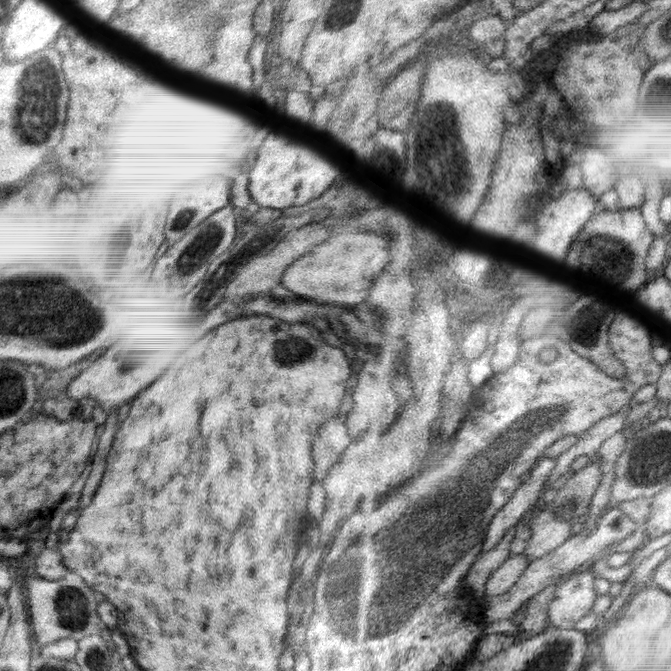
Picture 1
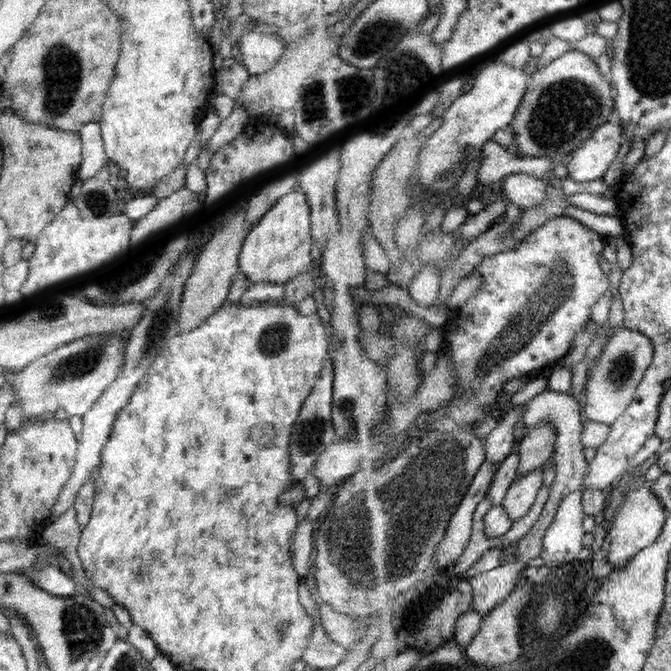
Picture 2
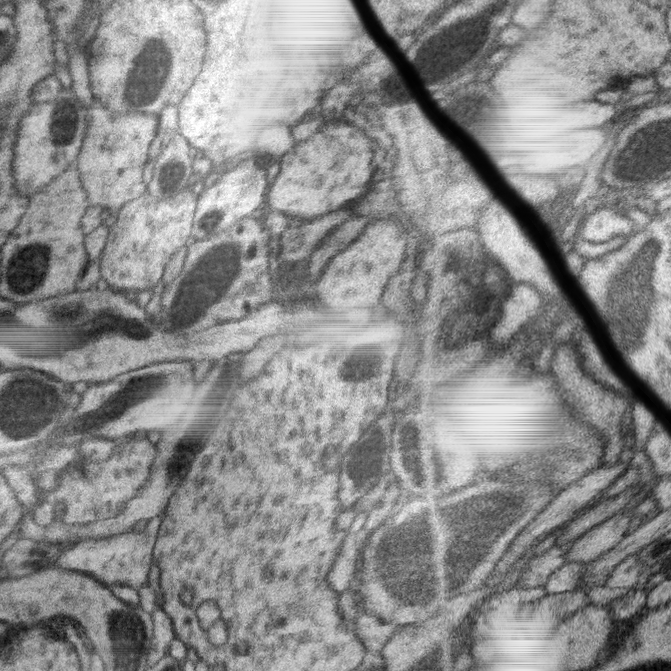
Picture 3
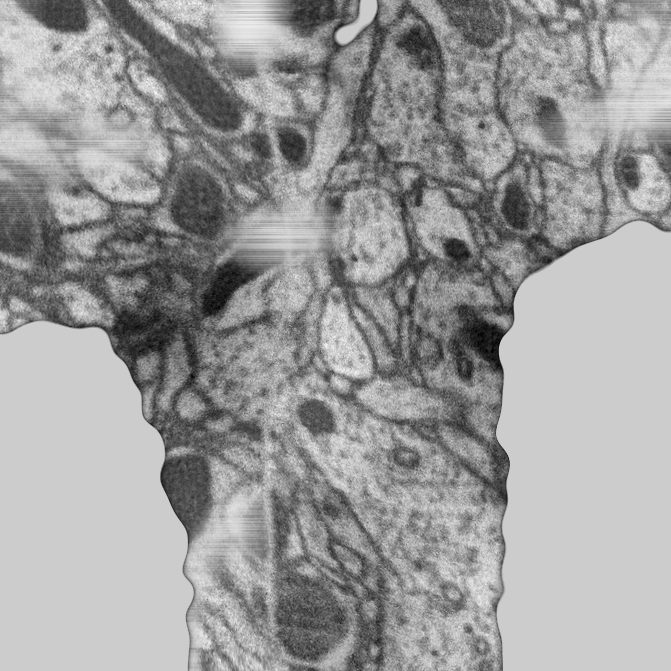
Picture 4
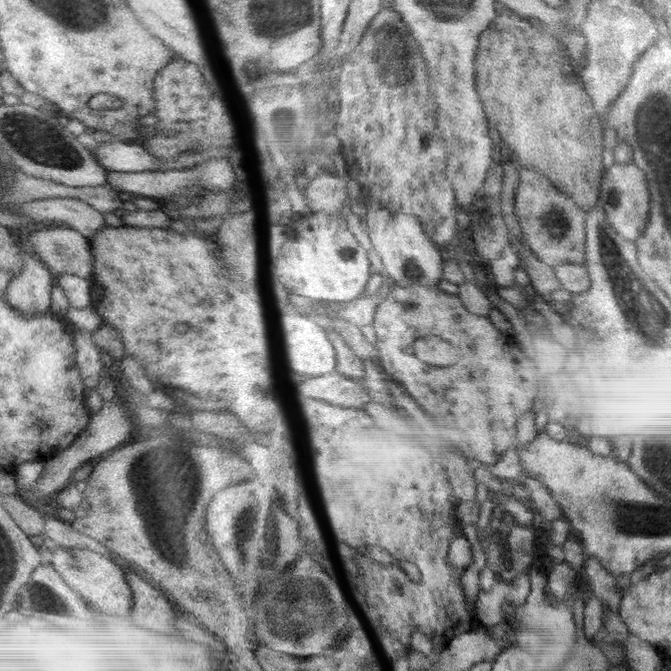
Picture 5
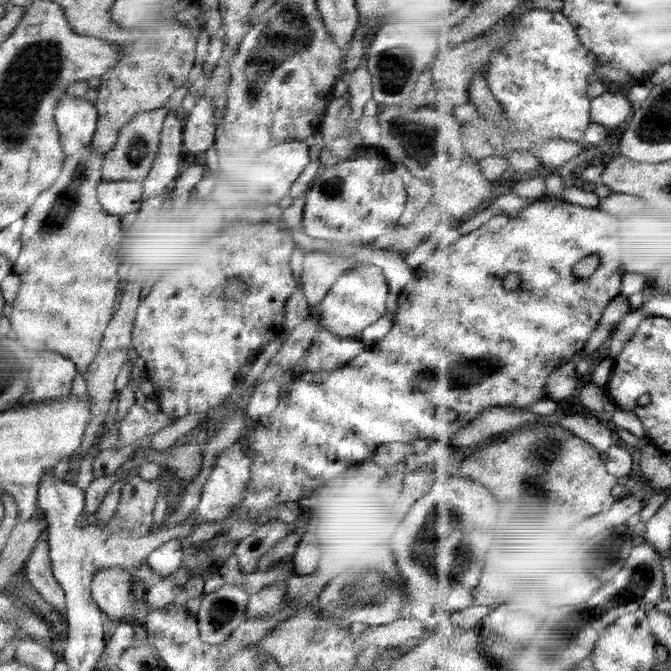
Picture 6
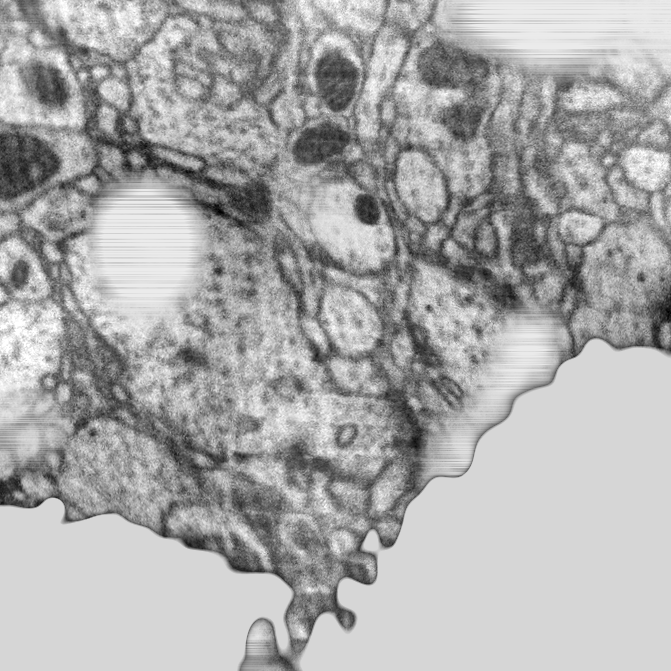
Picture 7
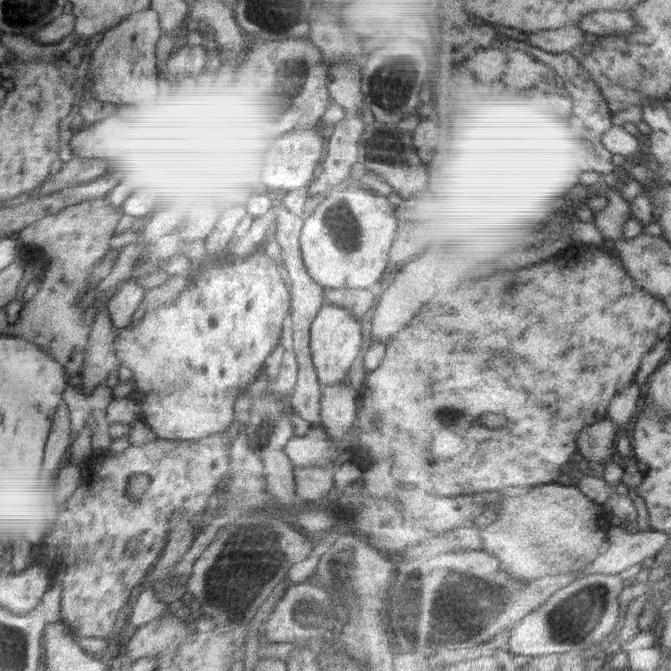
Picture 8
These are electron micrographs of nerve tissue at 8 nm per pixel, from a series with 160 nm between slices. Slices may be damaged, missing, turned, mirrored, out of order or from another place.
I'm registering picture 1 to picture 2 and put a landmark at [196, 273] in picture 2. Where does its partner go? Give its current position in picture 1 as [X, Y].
[230, 284]

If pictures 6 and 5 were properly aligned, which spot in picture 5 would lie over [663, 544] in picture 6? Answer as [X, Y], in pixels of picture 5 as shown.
[18, 557]

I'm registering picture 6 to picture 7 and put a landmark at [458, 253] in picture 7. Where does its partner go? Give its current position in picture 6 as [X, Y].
[233, 224]

